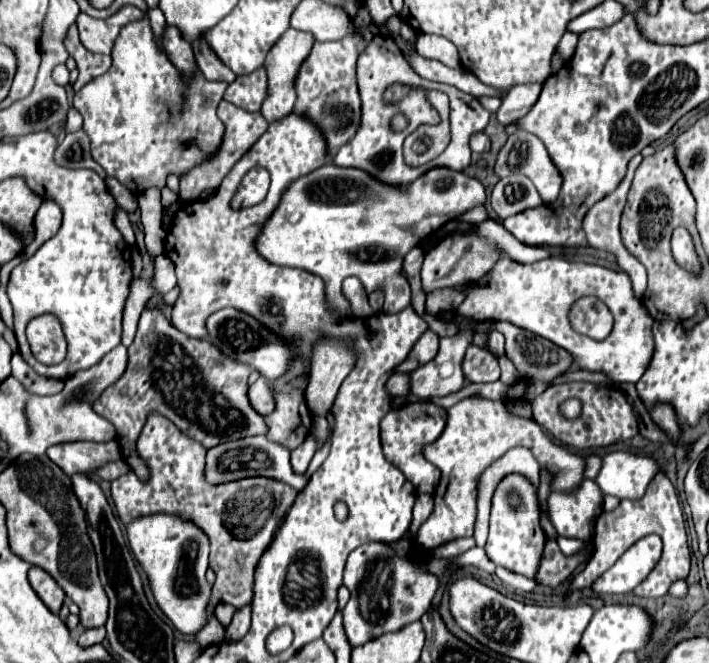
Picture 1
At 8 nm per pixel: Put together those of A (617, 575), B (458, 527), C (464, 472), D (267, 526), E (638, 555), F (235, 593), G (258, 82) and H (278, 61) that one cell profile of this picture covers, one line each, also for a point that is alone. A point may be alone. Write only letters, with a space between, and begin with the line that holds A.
A E
B C
D F
G
H

